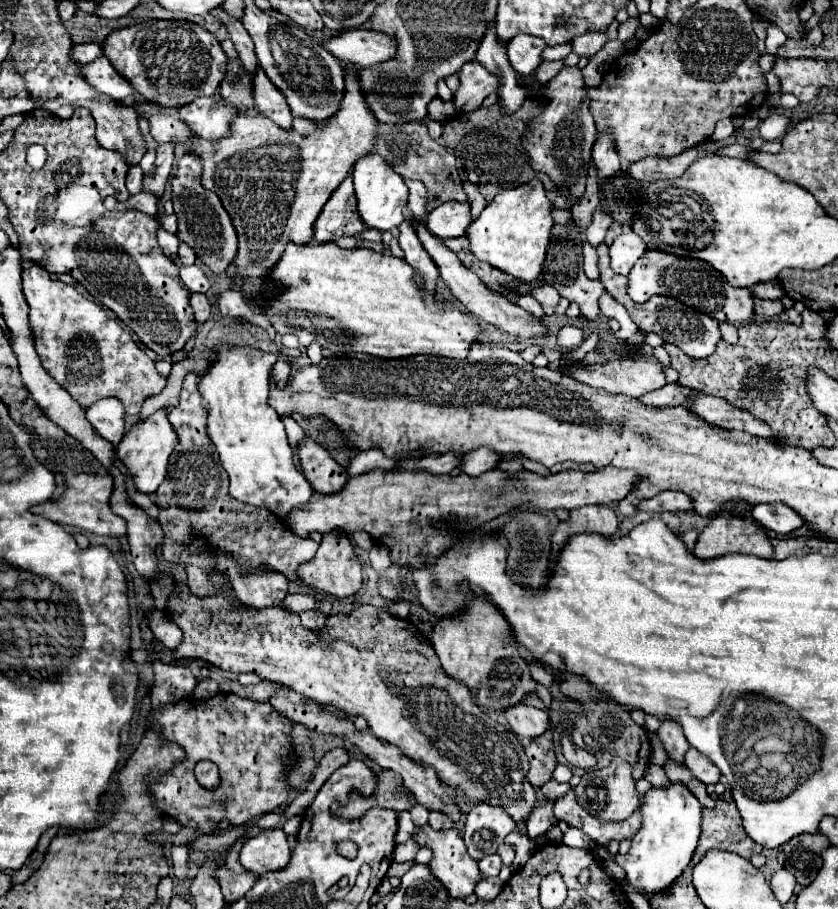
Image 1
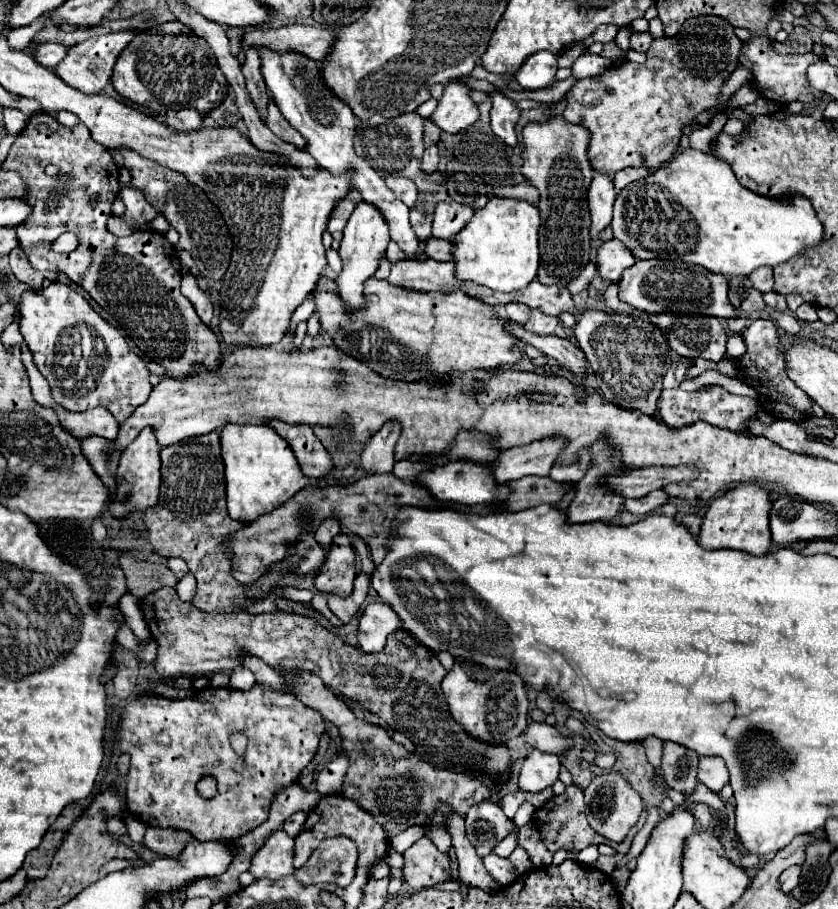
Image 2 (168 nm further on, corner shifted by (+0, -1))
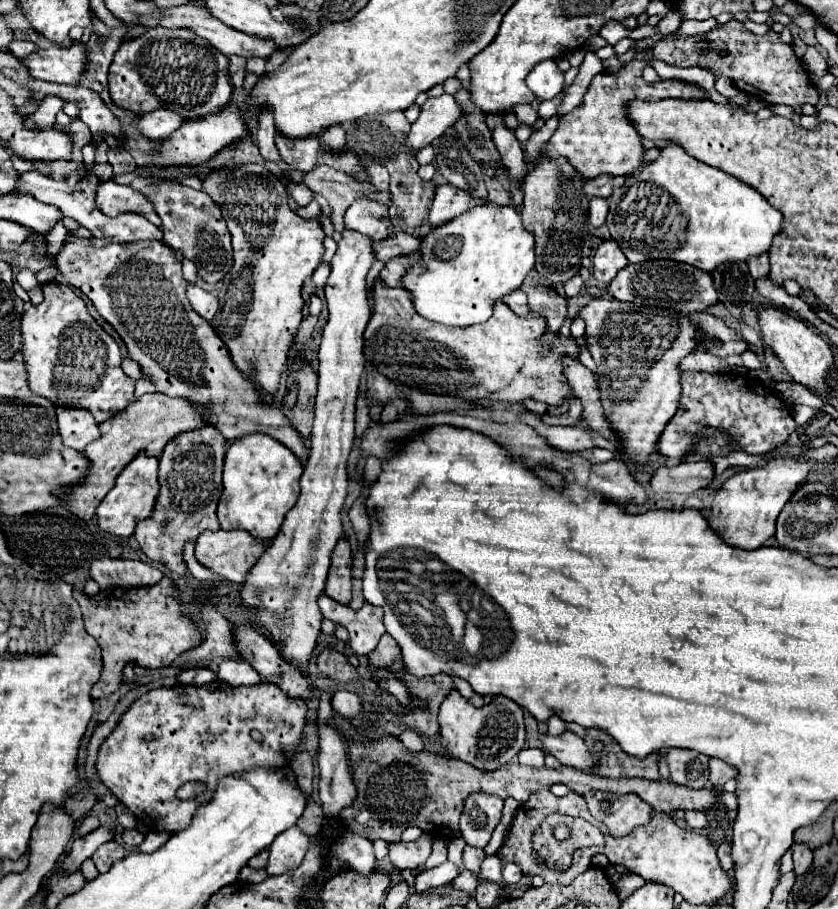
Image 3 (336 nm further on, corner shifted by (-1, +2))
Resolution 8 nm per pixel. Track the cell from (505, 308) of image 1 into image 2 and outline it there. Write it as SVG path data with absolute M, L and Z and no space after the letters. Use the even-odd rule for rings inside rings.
M508 321L506 325L520 341L524 343L530 343L534 345L536 349L540 349L546 357L552 357L560 363L560 367L568 369L572 375L576 375L578 379L584 379L586 377L586 371L588 371L588 363L586 363L586 357L584 353L568 339L562 339L558 335L548 335L548 337L536 337L532 333L528 333L522 325L518 323L512 323Z

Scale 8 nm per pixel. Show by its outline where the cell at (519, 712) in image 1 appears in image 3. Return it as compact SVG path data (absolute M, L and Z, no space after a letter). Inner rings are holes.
M569 730L563 732L561 736L543 734L541 742L545 752L553 754L563 766L571 766L583 772L593 766L593 754L589 754L589 748L585 746L585 742Z

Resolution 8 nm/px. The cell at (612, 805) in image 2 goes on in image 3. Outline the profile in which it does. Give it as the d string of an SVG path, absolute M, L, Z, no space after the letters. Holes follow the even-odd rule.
M589 790L585 794L593 818L609 828L611 836L627 836L633 828L649 822L651 806L637 794L617 796L613 792Z

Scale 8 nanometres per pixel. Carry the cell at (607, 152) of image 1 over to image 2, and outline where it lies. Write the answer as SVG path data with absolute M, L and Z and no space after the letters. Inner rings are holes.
M594 175L588 189L588 209L592 217L590 235L598 239L598 233L612 221L612 205L616 199L616 189L608 175Z

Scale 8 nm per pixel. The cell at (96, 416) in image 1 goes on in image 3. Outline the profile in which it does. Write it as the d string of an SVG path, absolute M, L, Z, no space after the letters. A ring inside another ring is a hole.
M57 408L59 434L65 446L75 450L85 450L85 446L101 436L99 424L93 414L85 408Z

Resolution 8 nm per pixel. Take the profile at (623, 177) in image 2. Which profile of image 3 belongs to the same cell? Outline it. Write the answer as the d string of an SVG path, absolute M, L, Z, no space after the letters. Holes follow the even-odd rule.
M603 174L603 176L597 176L597 178L591 178L585 182L585 194L589 196L603 196L603 198L609 198L613 188L617 184L617 178L615 176L609 176L609 174Z

